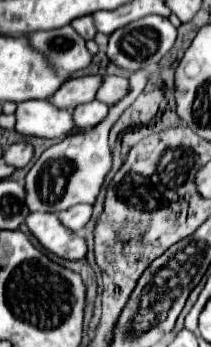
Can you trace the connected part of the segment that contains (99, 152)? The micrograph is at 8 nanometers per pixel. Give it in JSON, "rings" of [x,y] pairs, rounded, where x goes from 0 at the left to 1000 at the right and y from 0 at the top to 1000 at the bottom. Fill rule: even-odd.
{"rings":[[[678,205],[630,210],[611,222],[602,274],[517,308],[498,349],[479,349],[469,360],[450,360],[431,372],[336,383],[299,406],[280,406],[204,435],[204,447],[156,470],[156,481],[137,487],[137,499],[118,510],[118,556],[128,556],[118,585],[128,585],[137,608],[280,614],[280,608],[308,608],[374,585],[441,591],[441,579],[469,562],[469,545],[488,533],[488,516],[498,516],[507,493],[526,487],[526,429],[507,412],[517,372],[564,343],[564,331],[649,285],[649,274],[678,262],[687,239],[697,239],[697,210],[678,210]]]}

